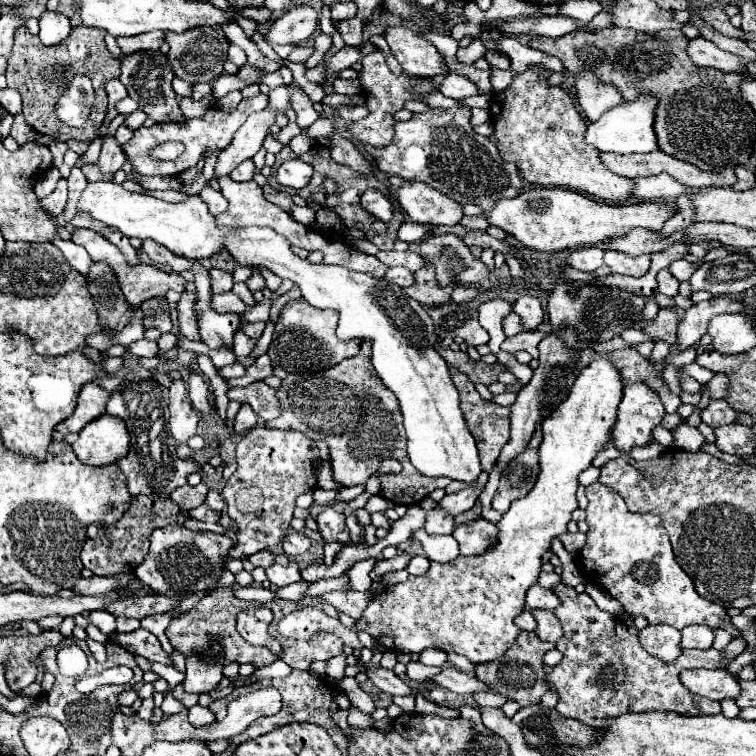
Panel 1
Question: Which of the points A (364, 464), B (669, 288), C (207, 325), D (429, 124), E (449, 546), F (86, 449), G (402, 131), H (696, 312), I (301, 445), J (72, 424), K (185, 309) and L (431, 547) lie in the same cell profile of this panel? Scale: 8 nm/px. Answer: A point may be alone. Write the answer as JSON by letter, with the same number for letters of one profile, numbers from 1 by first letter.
{"A":1,"B":2,"C":3,"D":4,"E":5,"F":6,"G":4,"H":7,"I":8,"J":9,"K":10,"L":5}

